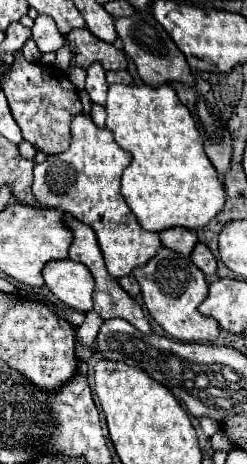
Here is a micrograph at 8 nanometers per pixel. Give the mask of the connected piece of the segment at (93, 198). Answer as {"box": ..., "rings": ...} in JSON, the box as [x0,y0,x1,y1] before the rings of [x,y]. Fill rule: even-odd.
{"box":[33,114,161,278],"rings":[[[75,114],[71,120],[71,146],[61,152],[47,156],[45,162],[35,164],[33,196],[41,206],[53,206],[69,212],[73,218],[91,226],[97,234],[105,266],[113,278],[131,274],[133,268],[143,266],[161,246],[159,234],[147,232],[129,212],[127,202],[121,194],[121,174],[131,162],[131,154],[123,150],[109,128],[99,128],[91,114]]]}

